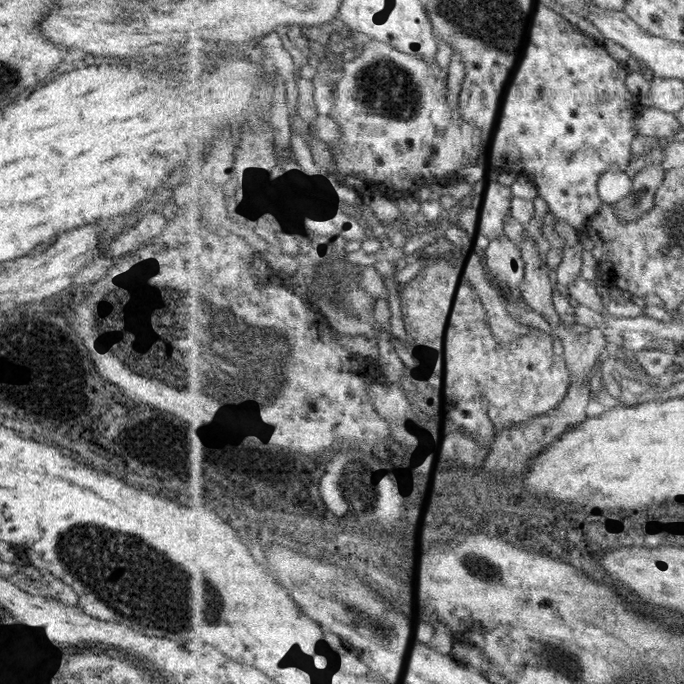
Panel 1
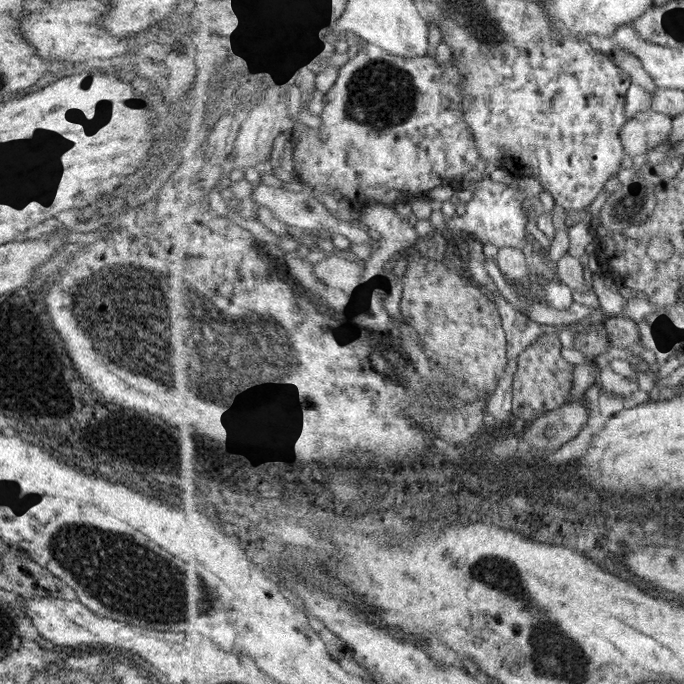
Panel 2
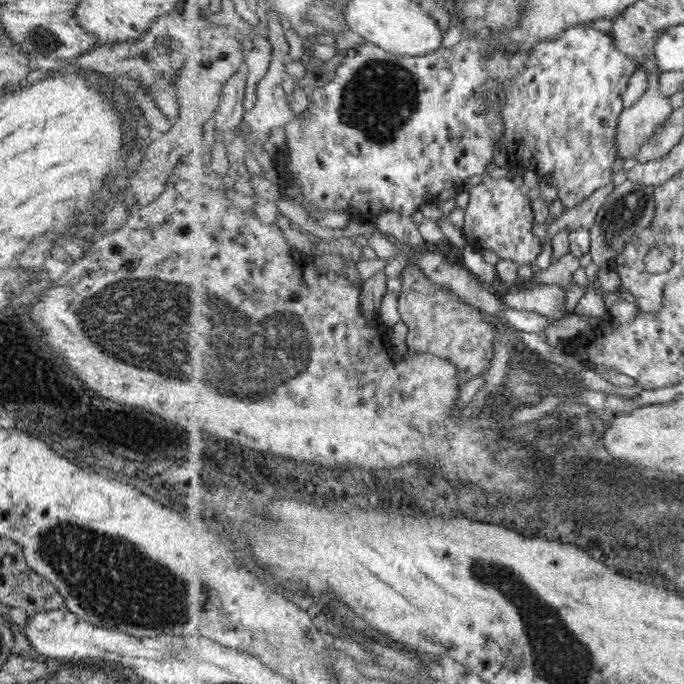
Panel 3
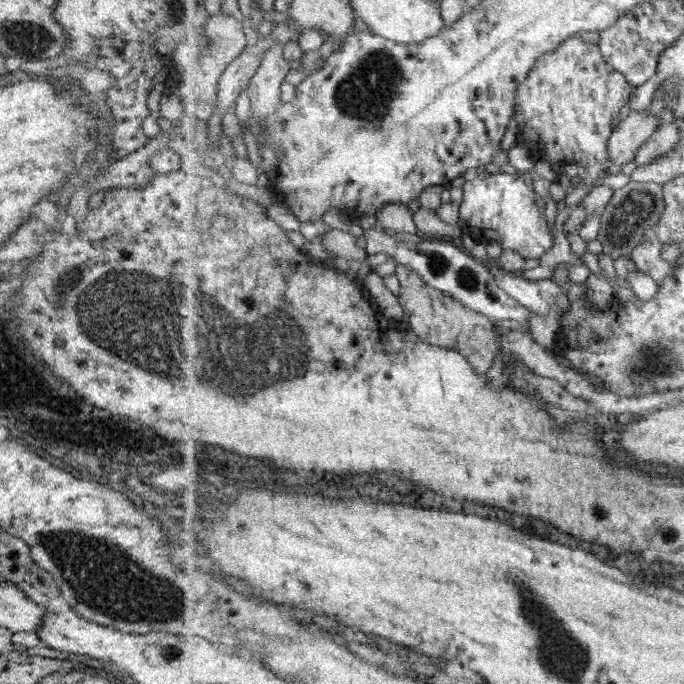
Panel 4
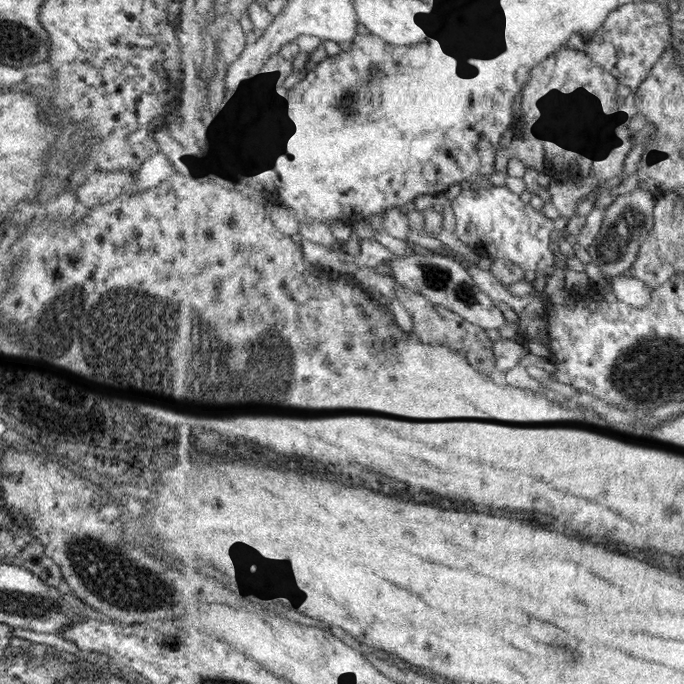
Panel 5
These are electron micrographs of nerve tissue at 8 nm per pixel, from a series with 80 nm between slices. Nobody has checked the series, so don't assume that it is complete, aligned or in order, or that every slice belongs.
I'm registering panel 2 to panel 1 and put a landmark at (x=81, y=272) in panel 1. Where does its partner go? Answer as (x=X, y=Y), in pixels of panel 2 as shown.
(x=71, y=259)

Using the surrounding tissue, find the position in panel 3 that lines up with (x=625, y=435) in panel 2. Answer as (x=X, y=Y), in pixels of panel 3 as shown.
(x=626, y=433)

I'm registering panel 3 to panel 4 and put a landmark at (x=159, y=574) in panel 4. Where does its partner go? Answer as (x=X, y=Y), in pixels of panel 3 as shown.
(x=162, y=574)

